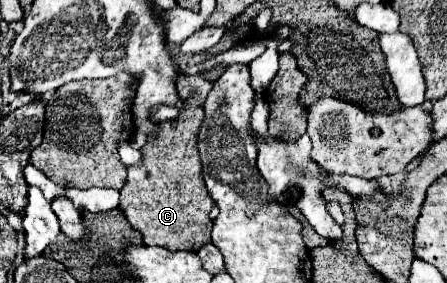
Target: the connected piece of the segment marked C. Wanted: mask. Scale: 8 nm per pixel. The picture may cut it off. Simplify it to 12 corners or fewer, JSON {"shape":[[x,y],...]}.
{"shape":[[199,97],[127,169],[119,209],[145,245],[197,251],[215,201]]}

